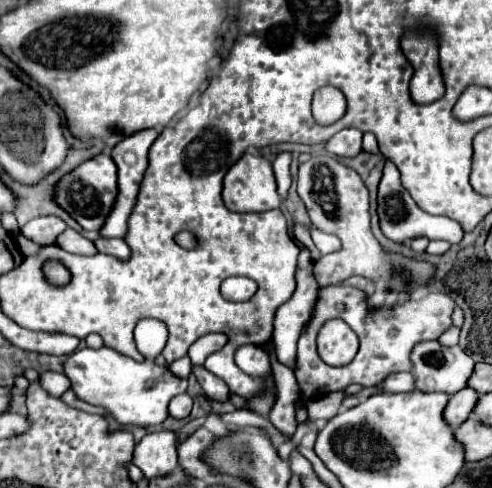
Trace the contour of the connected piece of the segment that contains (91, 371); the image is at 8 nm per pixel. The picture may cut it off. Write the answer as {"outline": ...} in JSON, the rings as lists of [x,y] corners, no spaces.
{"outline":[[[109,347],[101,349],[81,349],[67,357],[63,363],[65,375],[69,377],[73,391],[79,399],[105,407],[113,419],[121,425],[137,425],[137,427],[153,427],[167,419],[167,403],[187,389],[187,379],[175,377],[167,367],[155,365],[155,361],[145,359],[143,363],[125,357]]]}

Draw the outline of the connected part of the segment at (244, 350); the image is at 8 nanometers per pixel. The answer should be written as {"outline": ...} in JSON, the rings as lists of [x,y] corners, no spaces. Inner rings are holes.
{"outline":[[[243,345],[237,349],[235,353],[235,363],[239,365],[239,369],[243,369],[245,373],[253,375],[253,377],[263,377],[269,373],[269,355],[265,353],[263,347],[255,347],[255,345]]]}

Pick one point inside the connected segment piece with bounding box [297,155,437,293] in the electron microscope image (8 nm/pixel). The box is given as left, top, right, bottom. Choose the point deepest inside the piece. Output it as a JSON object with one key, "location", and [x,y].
{"location":[337,201]}

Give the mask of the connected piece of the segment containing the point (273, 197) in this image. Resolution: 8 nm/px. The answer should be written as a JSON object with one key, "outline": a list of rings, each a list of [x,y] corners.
{"outline":[[[245,153],[225,175],[223,201],[229,211],[237,211],[237,213],[259,213],[259,211],[277,209],[281,205],[281,197],[277,193],[277,183],[273,177],[271,163],[261,155]]]}

